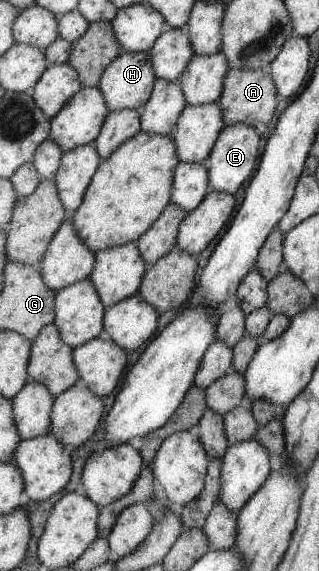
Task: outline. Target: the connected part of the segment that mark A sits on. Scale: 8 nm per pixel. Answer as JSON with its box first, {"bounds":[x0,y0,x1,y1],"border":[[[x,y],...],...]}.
{"bounds":[219,67,280,132],"border":[[[231,67],[225,78],[224,90],[219,103],[227,126],[248,123],[264,132],[264,124],[270,124],[276,118],[278,104],[280,104],[279,99],[280,94],[275,79],[272,78],[268,69]]]}

